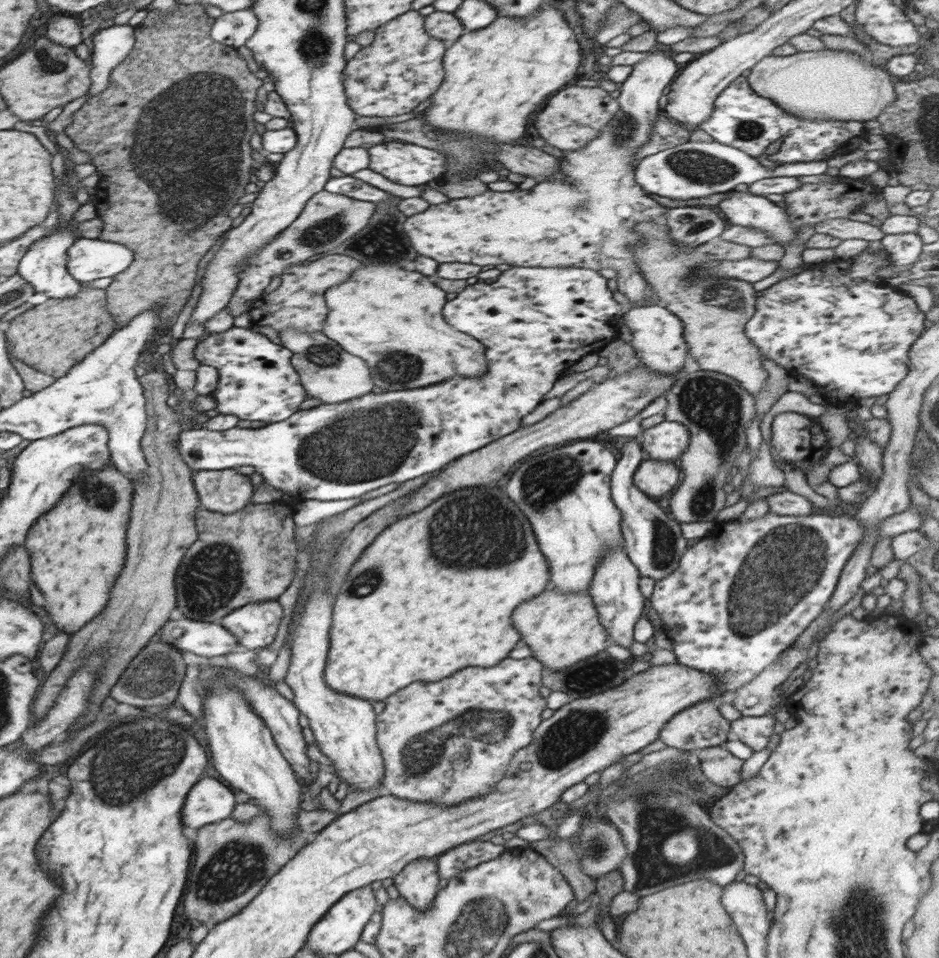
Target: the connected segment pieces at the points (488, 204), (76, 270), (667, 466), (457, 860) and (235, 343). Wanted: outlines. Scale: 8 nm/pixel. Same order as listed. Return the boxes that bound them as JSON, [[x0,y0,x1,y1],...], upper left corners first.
[[404,44,688,374],[68,237,132,283],[634,458,682,497],[437,841,506,882],[194,326,308,422]]

